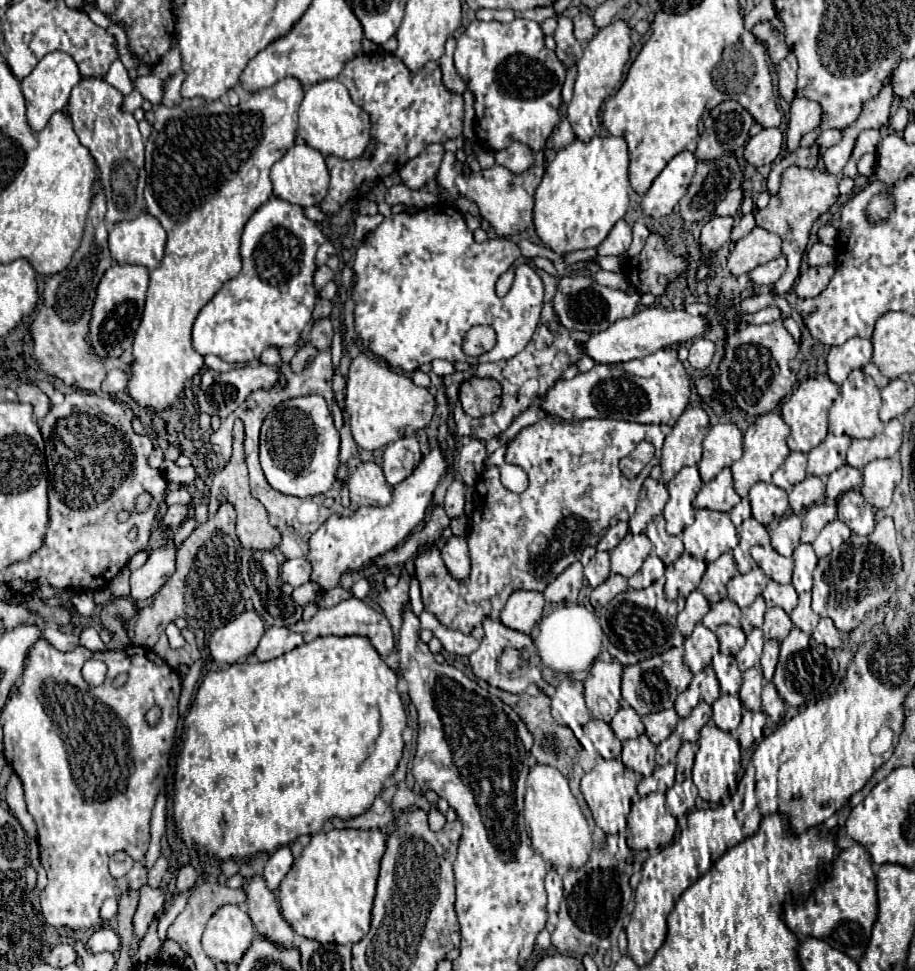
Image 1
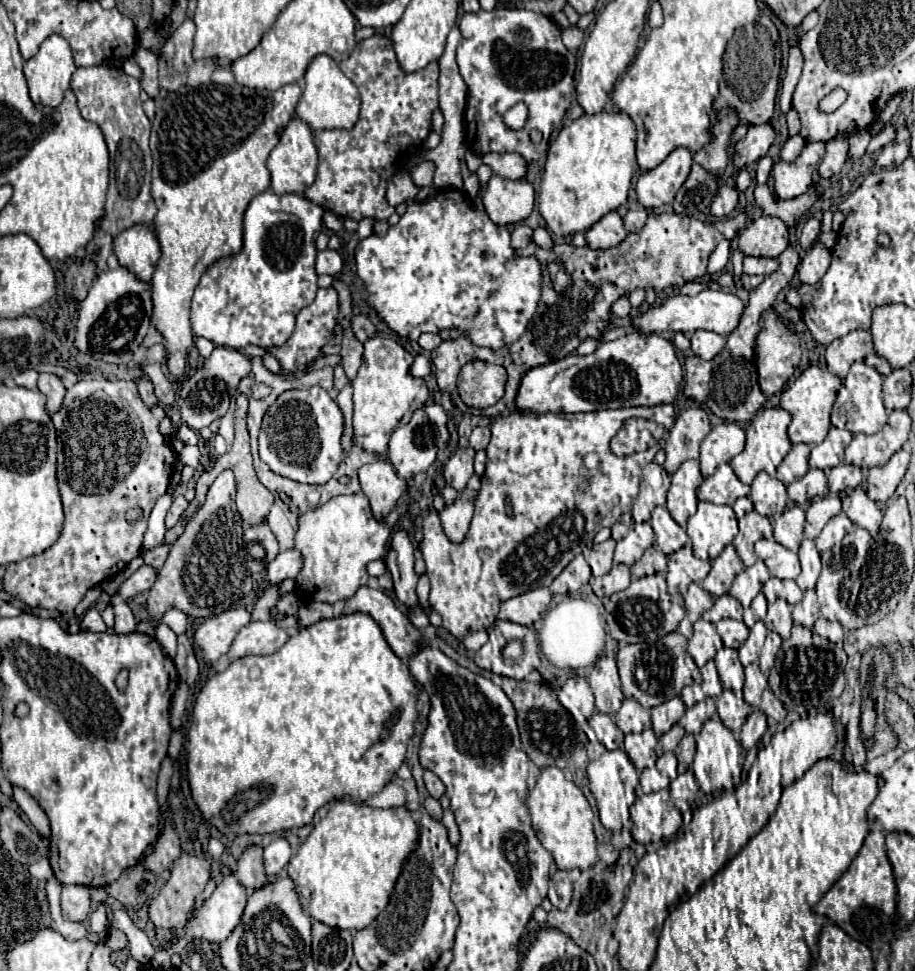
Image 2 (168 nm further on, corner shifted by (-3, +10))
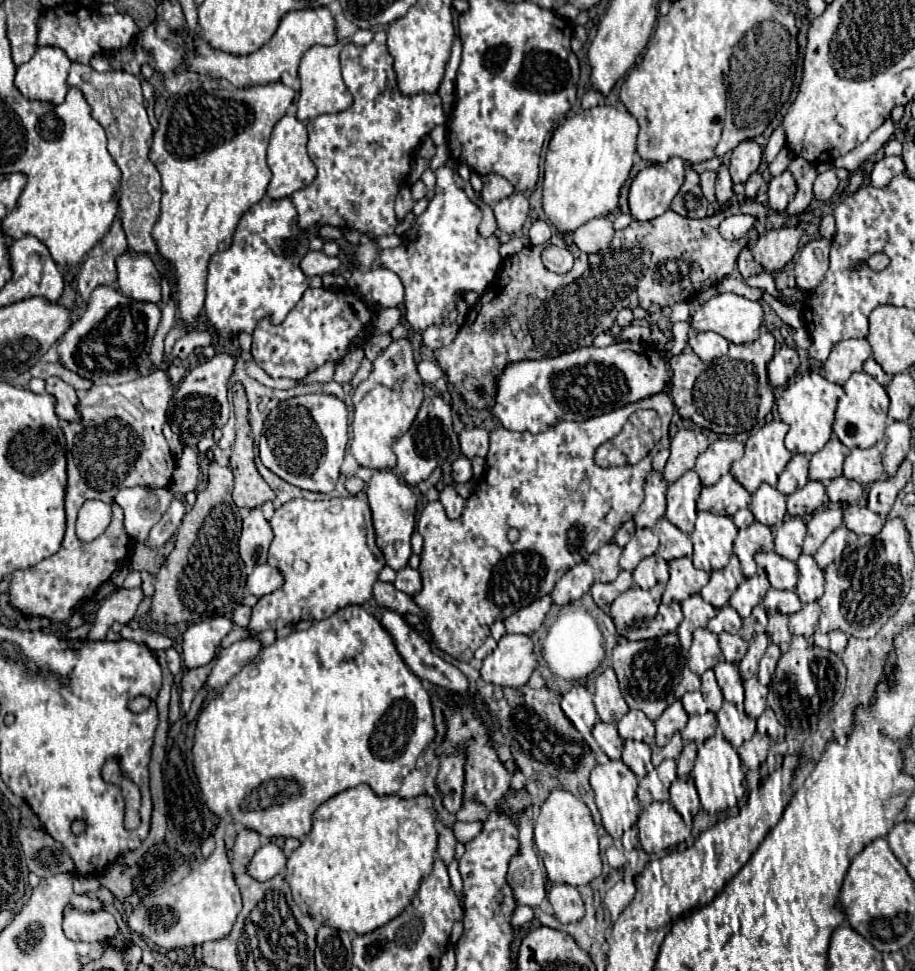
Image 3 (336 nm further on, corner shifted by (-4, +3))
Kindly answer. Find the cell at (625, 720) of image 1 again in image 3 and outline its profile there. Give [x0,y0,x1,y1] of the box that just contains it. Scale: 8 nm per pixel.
[617,710,655,744]

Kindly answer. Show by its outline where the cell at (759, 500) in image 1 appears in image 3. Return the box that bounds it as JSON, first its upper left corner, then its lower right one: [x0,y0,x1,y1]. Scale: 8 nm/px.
[749,484,785,526]

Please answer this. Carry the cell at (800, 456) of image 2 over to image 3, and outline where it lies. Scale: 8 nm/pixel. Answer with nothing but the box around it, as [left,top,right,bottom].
[777,454,809,496]

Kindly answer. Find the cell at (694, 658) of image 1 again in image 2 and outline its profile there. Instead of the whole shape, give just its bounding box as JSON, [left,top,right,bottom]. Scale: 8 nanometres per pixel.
[688,619,722,667]

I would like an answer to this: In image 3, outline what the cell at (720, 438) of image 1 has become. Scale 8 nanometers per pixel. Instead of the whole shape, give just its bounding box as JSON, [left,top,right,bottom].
[695,438,743,486]

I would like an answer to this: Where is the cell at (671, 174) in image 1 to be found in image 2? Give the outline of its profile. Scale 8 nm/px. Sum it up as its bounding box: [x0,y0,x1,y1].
[636,147,692,209]

